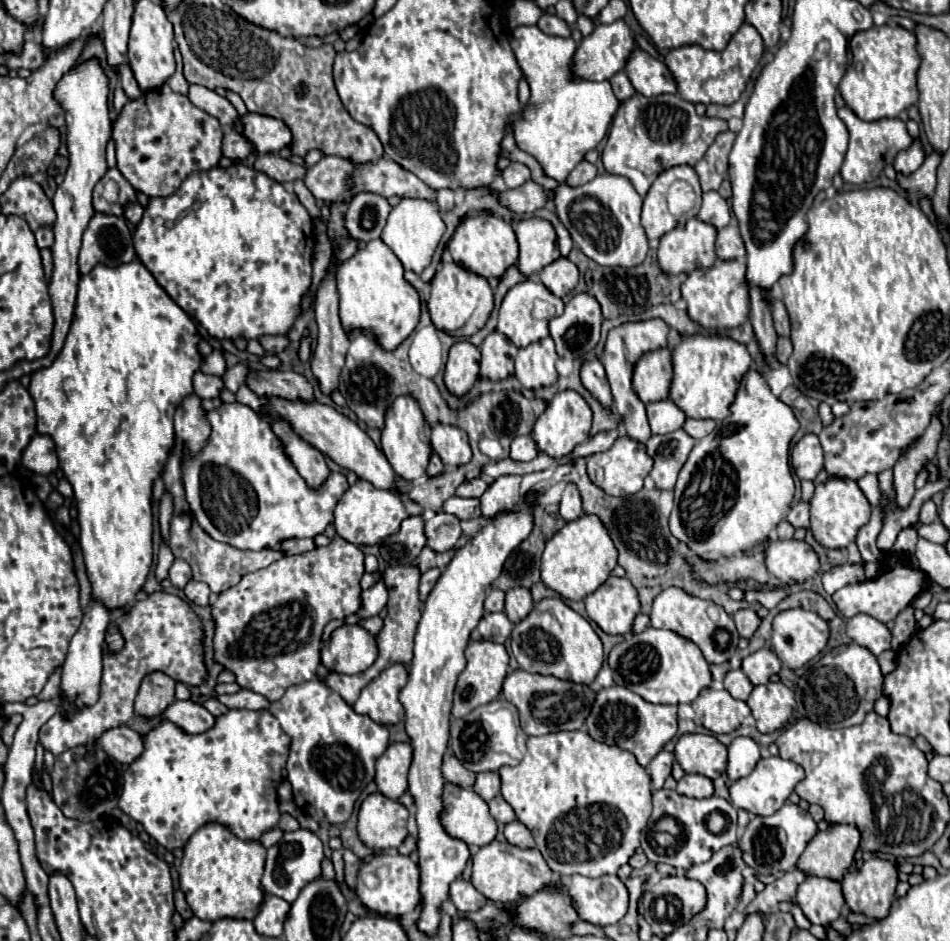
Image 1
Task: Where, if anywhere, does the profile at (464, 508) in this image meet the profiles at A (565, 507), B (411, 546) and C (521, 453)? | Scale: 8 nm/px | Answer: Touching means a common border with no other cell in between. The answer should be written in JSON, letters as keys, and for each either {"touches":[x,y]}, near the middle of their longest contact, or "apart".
{"A":"apart","B":"apart","C":"apart"}

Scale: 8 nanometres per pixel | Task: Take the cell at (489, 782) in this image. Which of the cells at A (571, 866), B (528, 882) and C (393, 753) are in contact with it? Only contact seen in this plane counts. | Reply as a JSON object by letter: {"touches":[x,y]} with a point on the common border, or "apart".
{"A":{"touches":[500,782]},"B":"apart","C":"apart"}

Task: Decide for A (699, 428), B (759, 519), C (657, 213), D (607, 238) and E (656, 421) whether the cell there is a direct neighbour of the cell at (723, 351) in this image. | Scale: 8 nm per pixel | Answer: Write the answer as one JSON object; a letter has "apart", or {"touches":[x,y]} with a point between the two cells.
{"A":{"touches":[701,418]},"B":{"touches":[735,395]},"C":"apart","D":"apart","E":{"touches":[677,407]}}

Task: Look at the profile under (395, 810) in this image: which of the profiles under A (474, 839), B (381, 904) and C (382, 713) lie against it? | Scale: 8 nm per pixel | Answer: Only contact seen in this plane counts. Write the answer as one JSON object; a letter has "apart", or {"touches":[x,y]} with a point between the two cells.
{"A":"apart","B":{"touches":[385,850]},"C":"apart"}

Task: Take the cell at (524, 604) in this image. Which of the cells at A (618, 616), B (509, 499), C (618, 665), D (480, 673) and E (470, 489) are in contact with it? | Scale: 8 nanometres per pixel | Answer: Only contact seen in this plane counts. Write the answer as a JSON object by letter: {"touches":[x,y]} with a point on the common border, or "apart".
{"A":"apart","B":"apart","C":"apart","D":"apart","E":"apart"}

